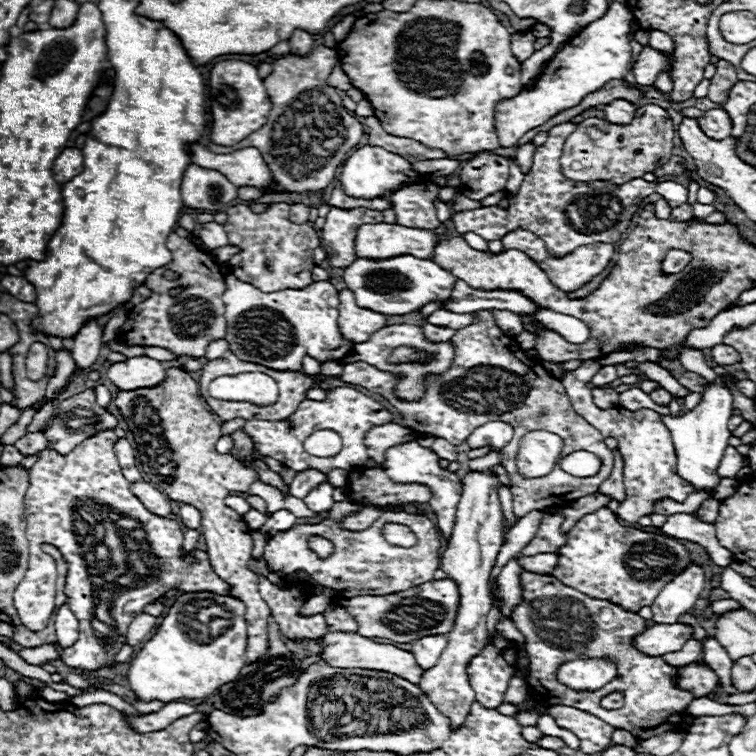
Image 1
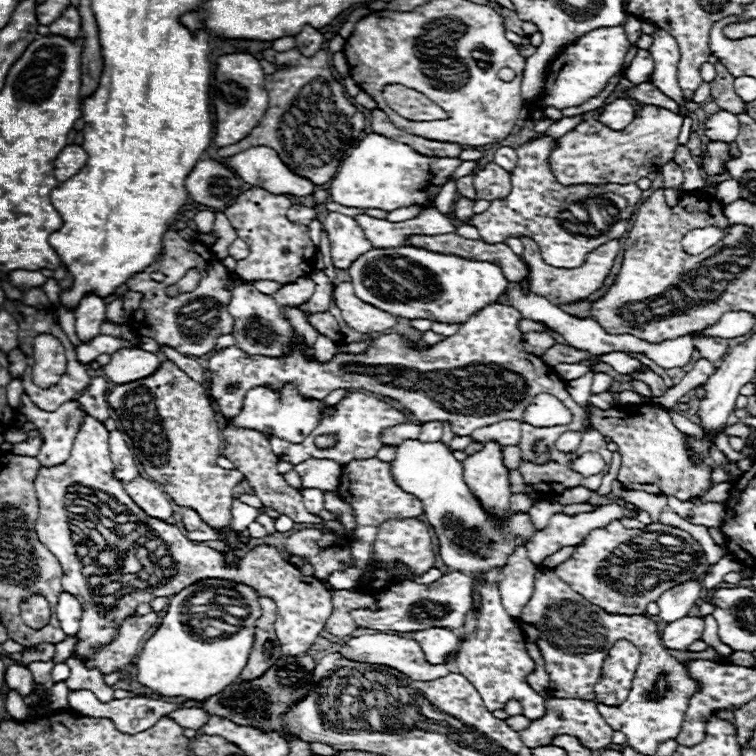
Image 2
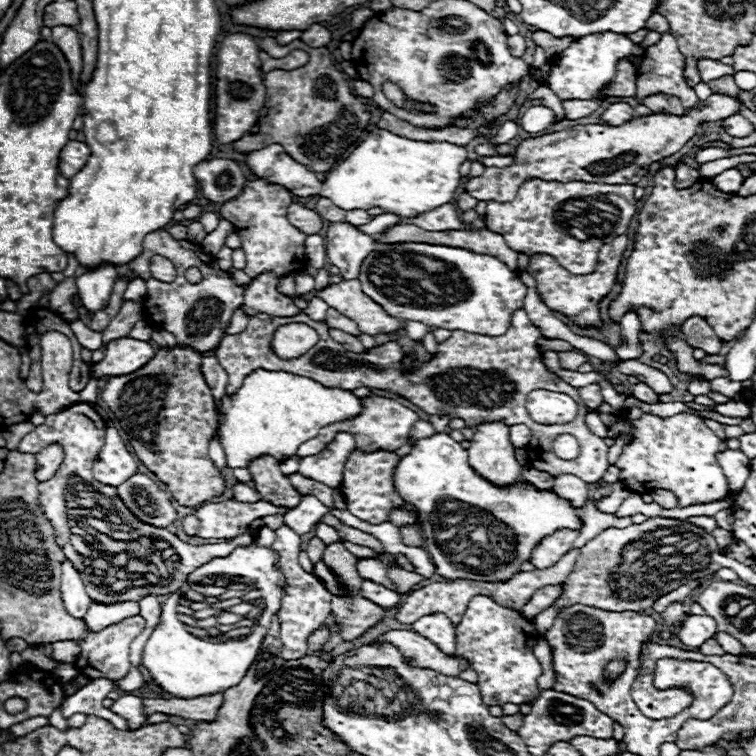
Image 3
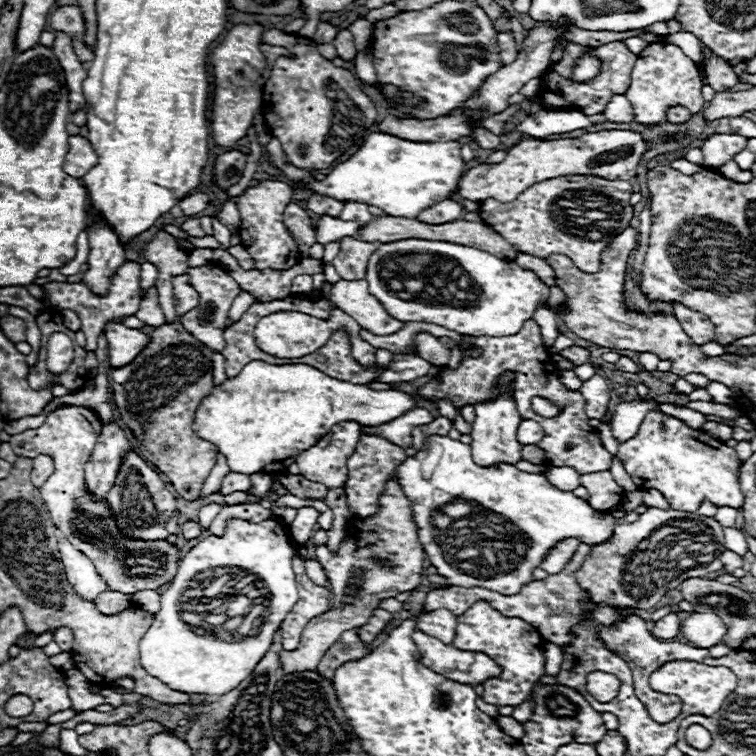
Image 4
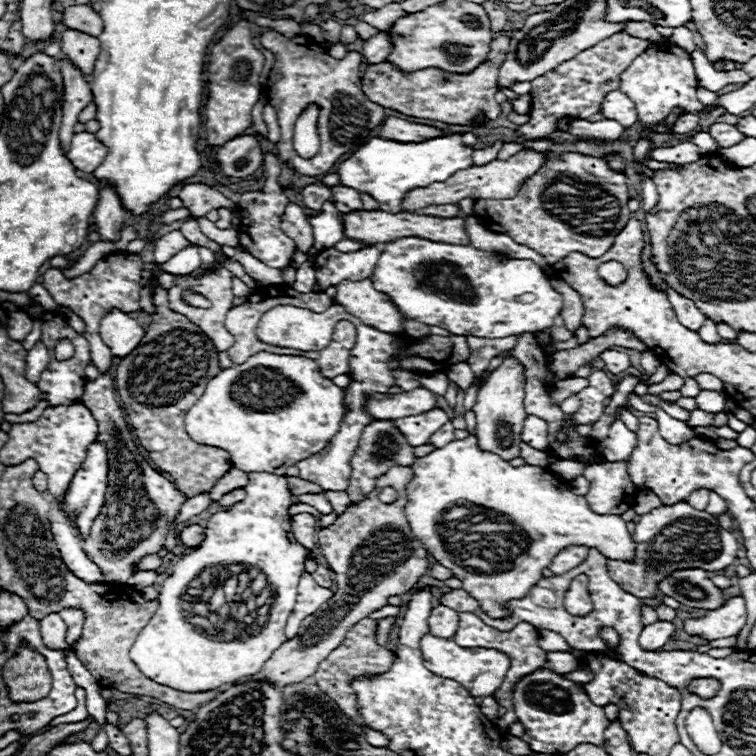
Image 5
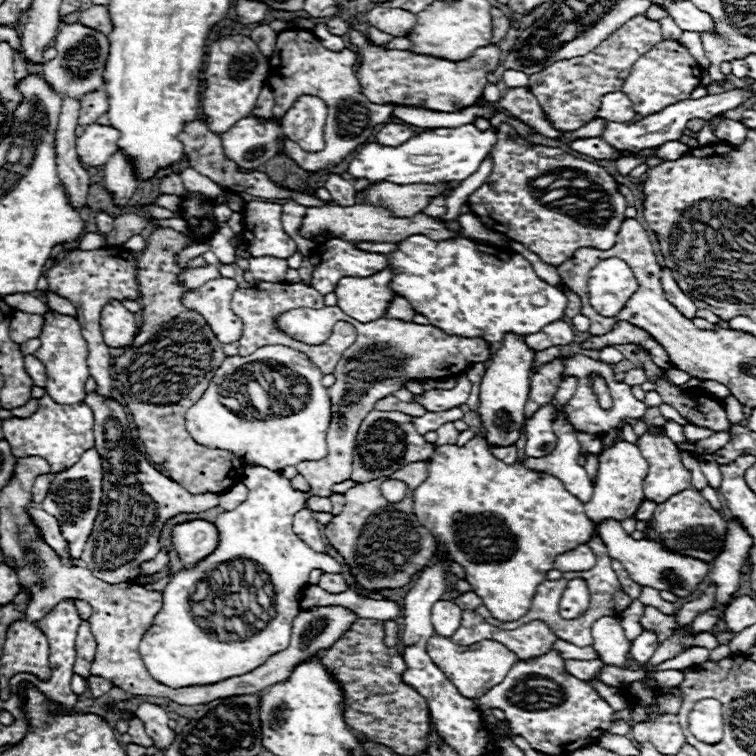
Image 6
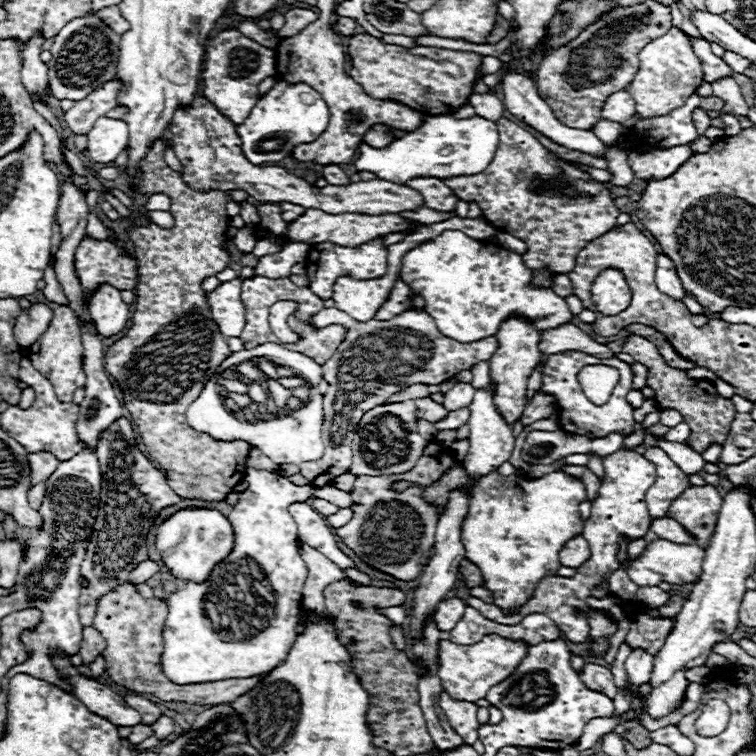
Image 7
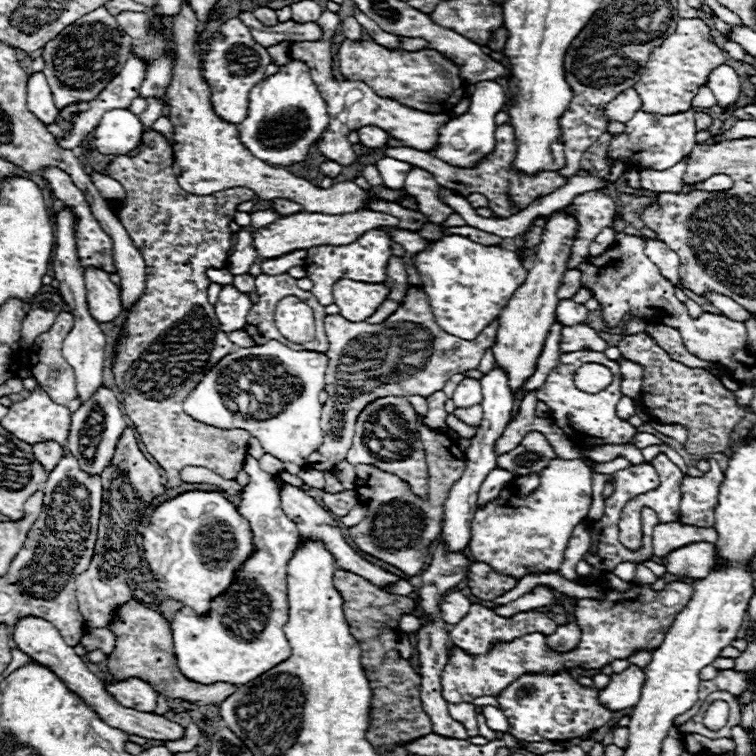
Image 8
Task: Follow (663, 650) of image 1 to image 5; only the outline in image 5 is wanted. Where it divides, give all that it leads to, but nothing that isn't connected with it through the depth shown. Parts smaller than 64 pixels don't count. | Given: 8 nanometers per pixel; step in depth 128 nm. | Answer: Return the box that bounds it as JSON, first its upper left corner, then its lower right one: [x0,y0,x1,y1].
[684,596,748,640]

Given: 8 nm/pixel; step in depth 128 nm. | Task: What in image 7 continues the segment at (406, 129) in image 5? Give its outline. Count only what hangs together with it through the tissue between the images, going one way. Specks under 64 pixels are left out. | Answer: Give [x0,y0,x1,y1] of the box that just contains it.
[364,124,394,148]

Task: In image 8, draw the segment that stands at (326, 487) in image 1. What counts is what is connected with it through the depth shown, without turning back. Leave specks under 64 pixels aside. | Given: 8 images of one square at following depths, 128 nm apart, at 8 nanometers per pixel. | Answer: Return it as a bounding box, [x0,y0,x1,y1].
[280,484,400,590]

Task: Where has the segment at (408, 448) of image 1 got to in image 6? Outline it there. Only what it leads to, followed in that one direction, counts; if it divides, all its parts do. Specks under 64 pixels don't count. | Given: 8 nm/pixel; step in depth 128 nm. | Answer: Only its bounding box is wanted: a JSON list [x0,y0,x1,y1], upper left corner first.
[414,436,708,622]

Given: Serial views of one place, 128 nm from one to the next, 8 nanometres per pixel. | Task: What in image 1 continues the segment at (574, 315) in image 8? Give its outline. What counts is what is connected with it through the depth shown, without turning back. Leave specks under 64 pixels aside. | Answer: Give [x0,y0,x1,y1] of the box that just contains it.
[344,254,458,316]

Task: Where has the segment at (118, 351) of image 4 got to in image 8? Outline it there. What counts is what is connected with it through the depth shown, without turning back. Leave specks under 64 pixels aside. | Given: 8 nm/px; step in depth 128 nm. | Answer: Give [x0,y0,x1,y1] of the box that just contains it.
[84,266,122,322]

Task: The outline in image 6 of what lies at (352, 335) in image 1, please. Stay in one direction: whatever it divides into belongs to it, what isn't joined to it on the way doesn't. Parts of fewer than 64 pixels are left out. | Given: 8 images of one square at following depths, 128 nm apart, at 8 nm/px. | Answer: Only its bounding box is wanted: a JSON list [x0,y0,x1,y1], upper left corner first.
[334,268,394,322]

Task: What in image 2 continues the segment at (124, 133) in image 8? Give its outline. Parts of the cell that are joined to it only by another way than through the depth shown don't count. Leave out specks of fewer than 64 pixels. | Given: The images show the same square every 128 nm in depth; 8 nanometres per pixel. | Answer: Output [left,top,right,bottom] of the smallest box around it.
[54,144,88,182]

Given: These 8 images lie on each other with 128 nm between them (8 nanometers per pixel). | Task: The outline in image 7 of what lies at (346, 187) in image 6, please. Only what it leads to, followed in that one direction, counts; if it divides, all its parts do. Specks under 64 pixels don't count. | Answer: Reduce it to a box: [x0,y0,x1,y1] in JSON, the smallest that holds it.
[324,164,350,186]

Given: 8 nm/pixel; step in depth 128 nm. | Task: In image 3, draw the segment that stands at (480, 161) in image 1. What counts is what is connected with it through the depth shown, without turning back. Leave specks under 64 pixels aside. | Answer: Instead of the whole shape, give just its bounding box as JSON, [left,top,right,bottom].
[464,94,740,202]

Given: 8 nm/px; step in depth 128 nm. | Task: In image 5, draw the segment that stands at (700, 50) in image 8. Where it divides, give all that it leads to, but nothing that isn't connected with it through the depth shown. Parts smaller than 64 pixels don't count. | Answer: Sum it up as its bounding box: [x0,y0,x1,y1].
[620,44,702,128]

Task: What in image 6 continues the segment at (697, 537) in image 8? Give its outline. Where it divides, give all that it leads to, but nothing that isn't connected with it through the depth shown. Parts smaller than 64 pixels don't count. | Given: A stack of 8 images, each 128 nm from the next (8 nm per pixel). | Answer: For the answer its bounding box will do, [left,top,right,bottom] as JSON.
[636,500,656,522]

